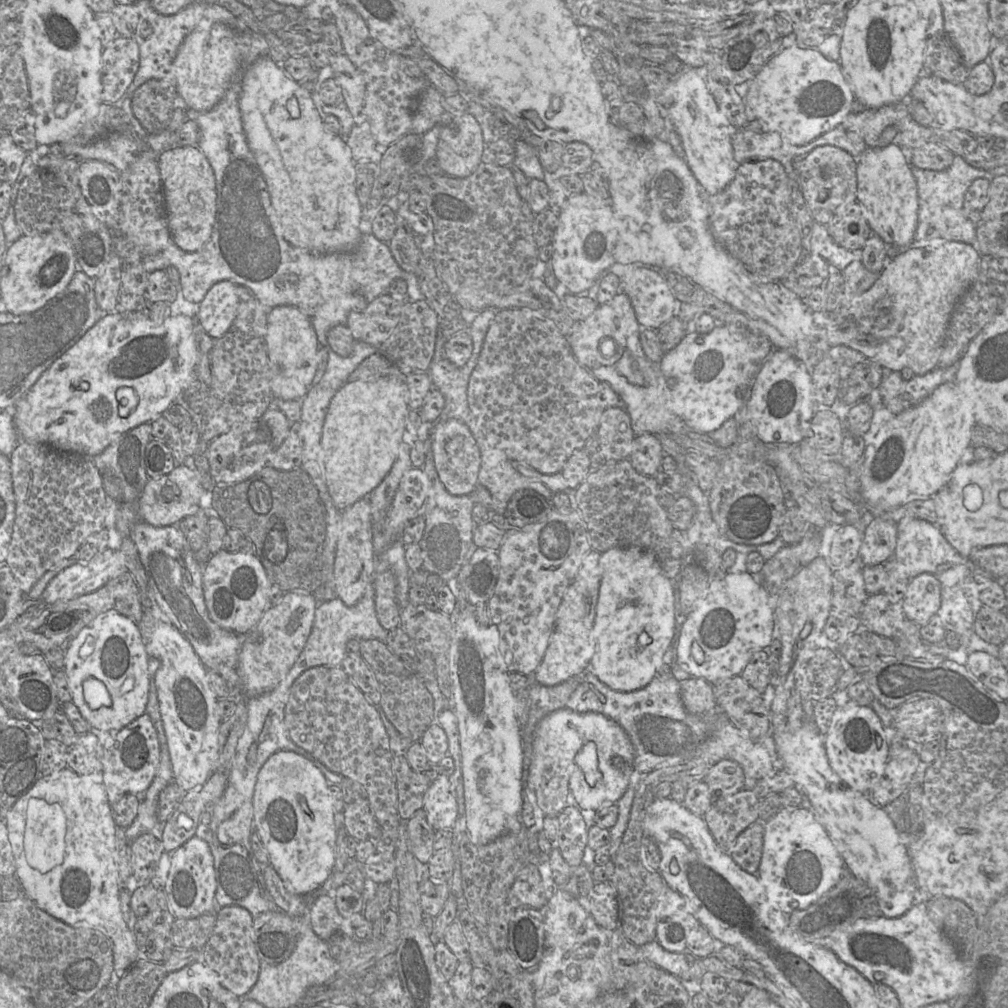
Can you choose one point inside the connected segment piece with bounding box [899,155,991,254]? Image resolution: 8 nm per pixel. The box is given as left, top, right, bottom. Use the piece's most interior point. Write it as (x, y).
(941, 217)

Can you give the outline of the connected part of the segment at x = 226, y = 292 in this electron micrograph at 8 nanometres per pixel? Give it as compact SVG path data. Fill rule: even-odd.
M230 281L214 284L199 303L196 317L206 333L213 338L224 336L237 315L239 297L237 285Z

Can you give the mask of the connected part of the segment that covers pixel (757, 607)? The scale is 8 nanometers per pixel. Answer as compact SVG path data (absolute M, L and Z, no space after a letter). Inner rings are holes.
M727 572L723 578L711 578L706 591L691 605L681 628L675 662L693 678L704 679L711 685L739 676L752 655L768 650L774 639L775 599L758 578L749 572Z

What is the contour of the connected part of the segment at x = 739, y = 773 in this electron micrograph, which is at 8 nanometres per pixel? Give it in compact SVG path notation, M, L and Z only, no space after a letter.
M723 759L709 768L703 781L708 786L712 801L715 801L743 789L745 775L738 763L730 759Z

